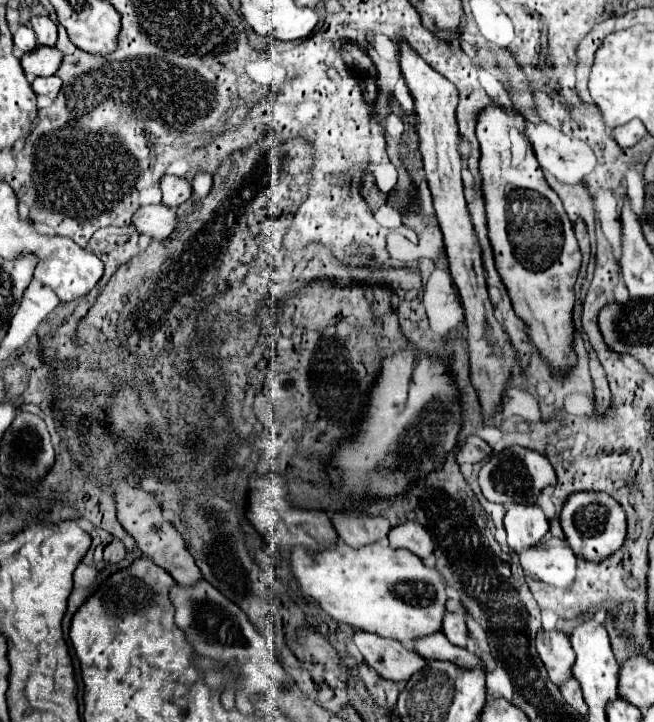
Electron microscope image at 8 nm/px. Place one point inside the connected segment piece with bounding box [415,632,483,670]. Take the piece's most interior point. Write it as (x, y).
(435, 647)

